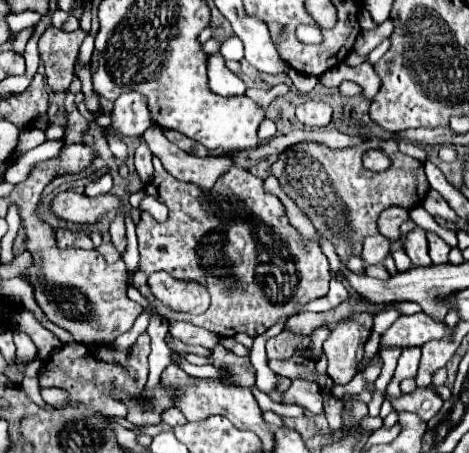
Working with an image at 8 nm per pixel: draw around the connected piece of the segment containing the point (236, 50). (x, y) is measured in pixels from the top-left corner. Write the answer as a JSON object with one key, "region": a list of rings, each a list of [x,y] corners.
{"region":[[[230,37],[224,41],[224,45],[220,47],[220,53],[226,61],[240,61],[244,57],[244,49],[242,49],[242,41],[236,37]]]}

